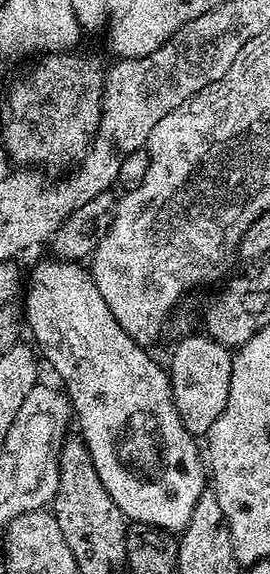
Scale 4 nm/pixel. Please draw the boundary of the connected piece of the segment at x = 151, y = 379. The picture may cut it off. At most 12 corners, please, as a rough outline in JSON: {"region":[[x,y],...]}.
{"region":[[47,258],[27,330],[125,520],[183,532],[202,451],[87,266]]}

